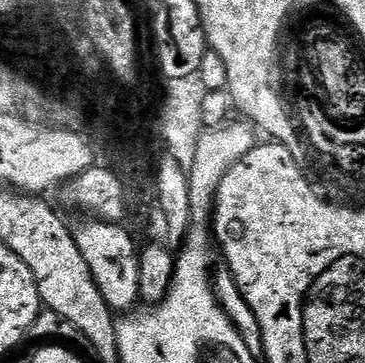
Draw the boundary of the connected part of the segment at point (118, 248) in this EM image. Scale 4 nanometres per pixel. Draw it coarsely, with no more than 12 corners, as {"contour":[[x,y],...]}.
{"contour":[[118,222],[73,229],[108,306],[139,303],[139,249]]}

